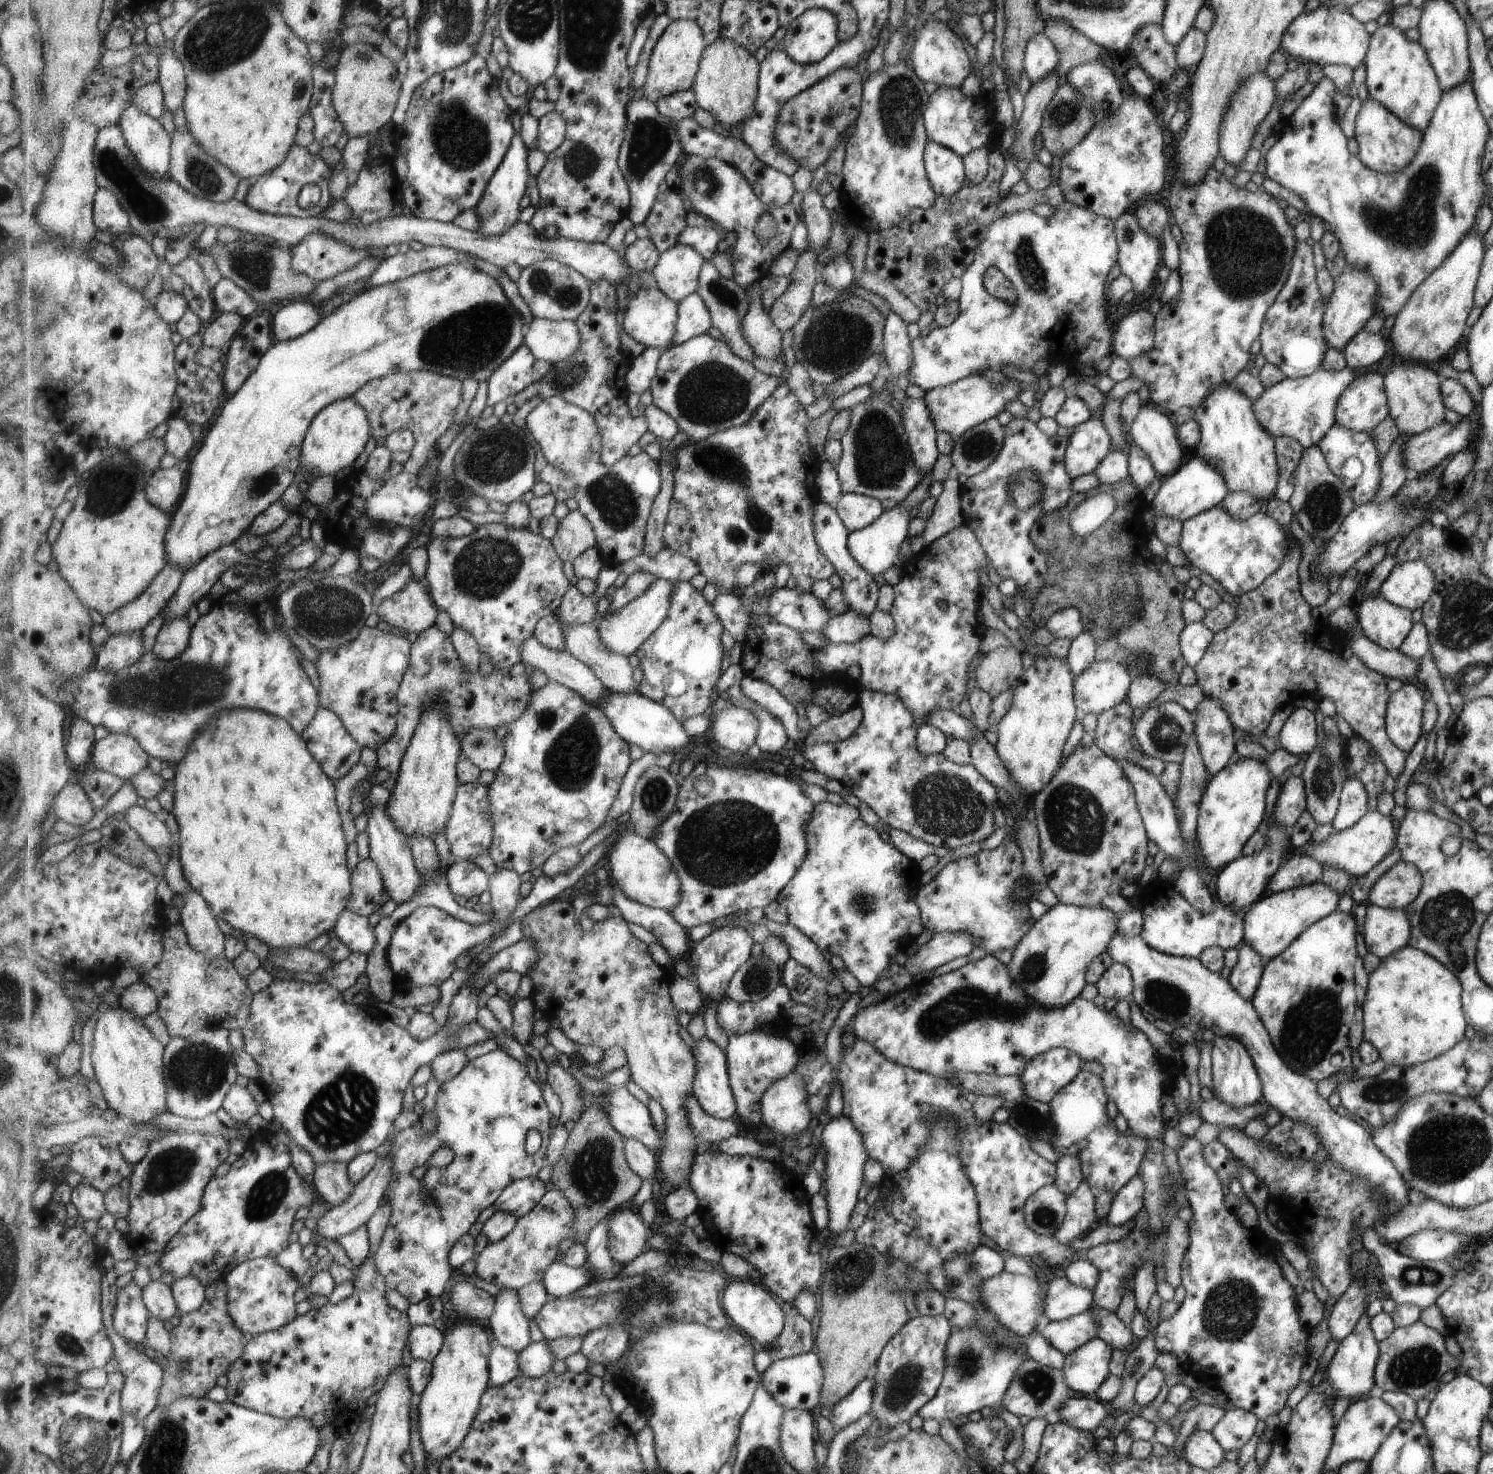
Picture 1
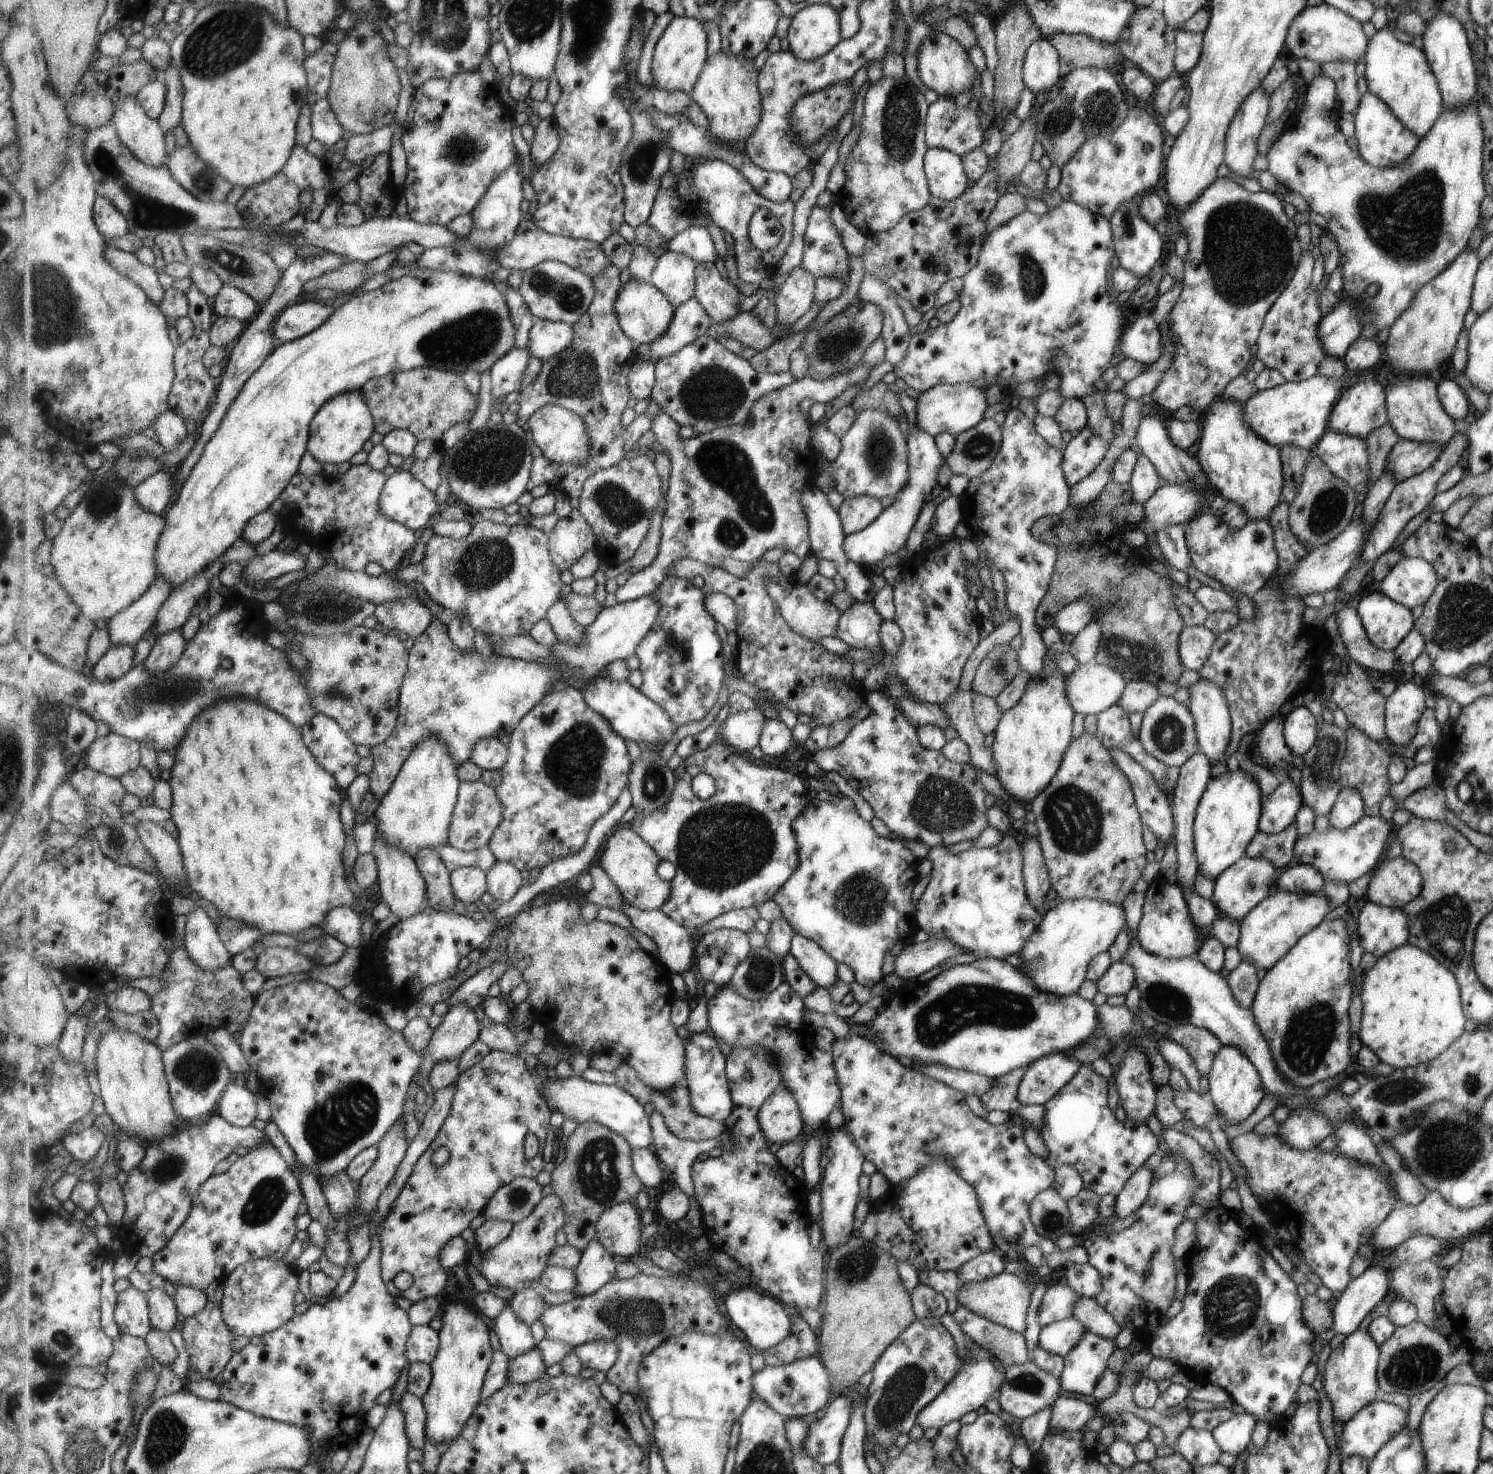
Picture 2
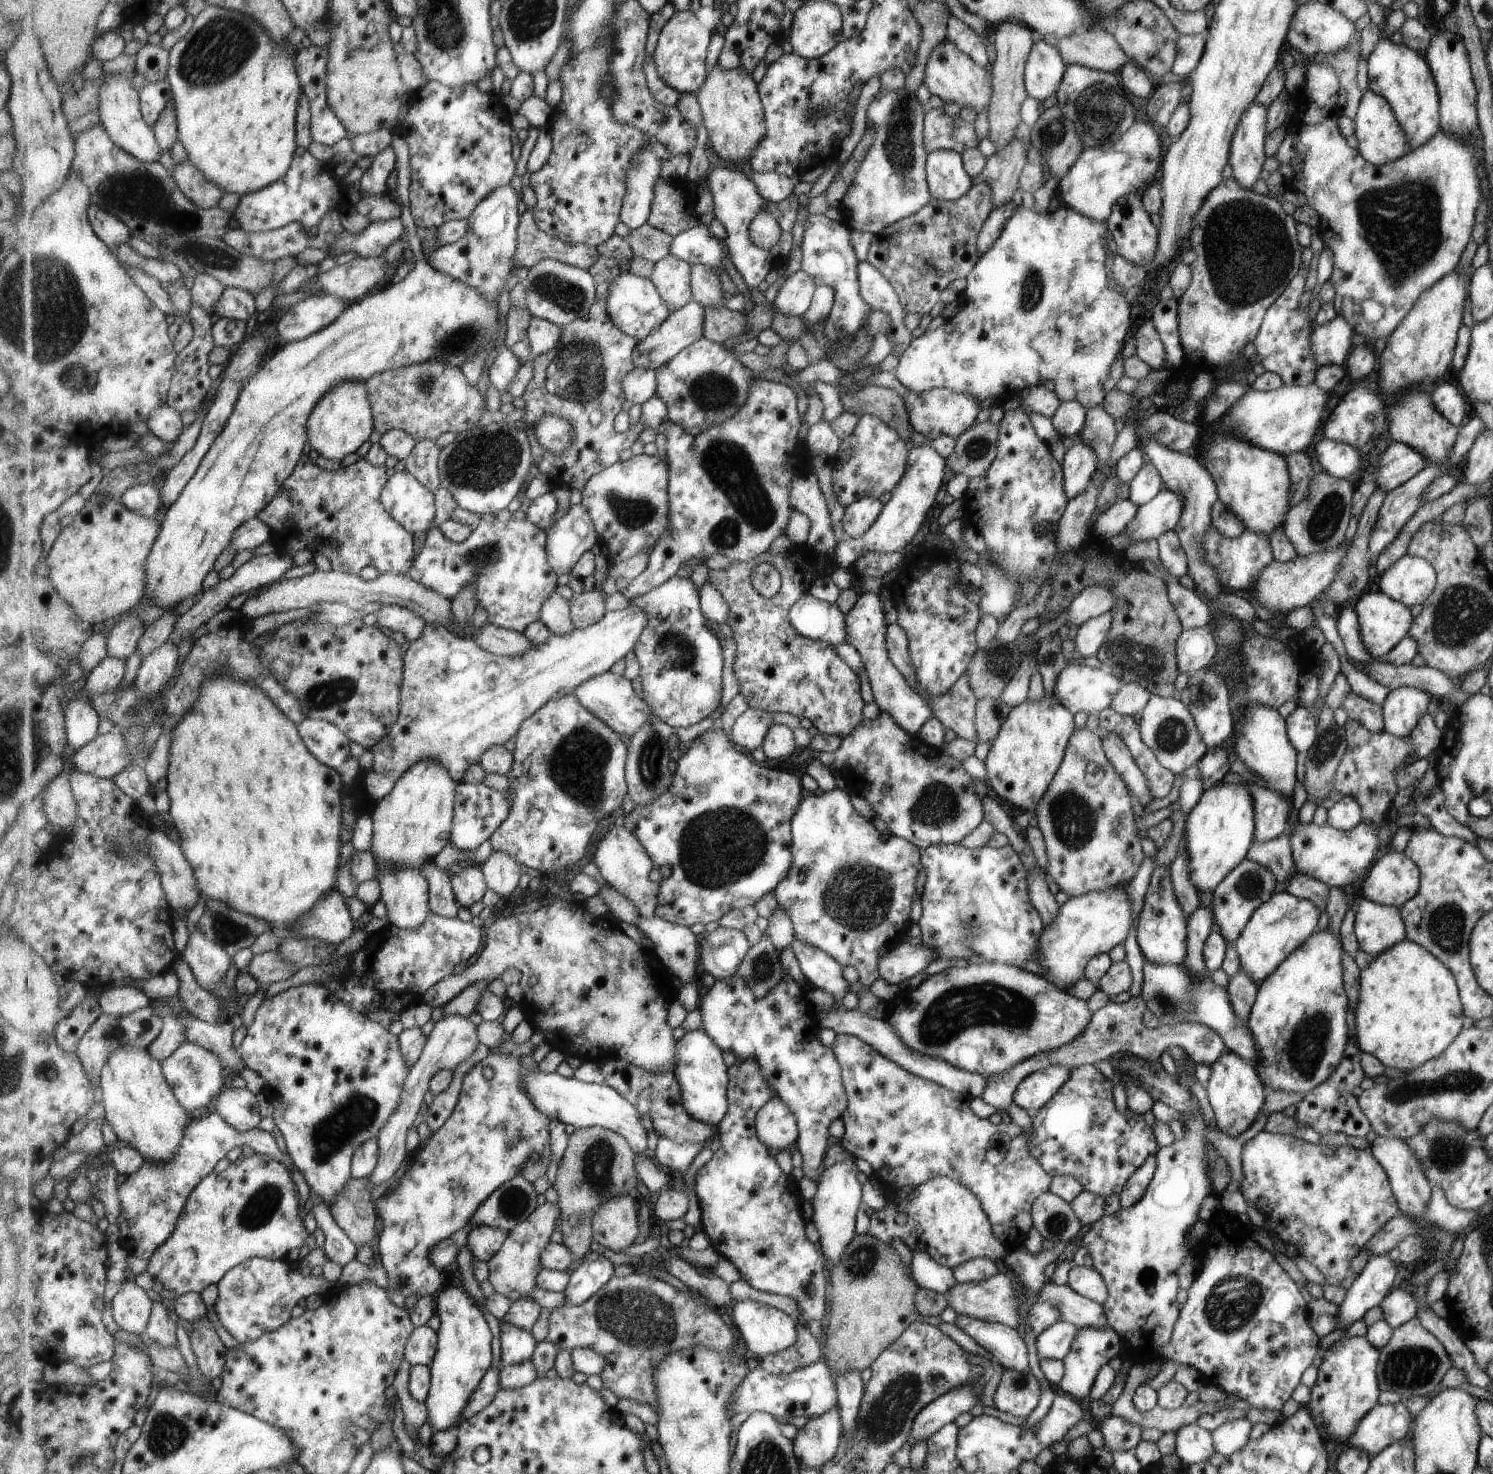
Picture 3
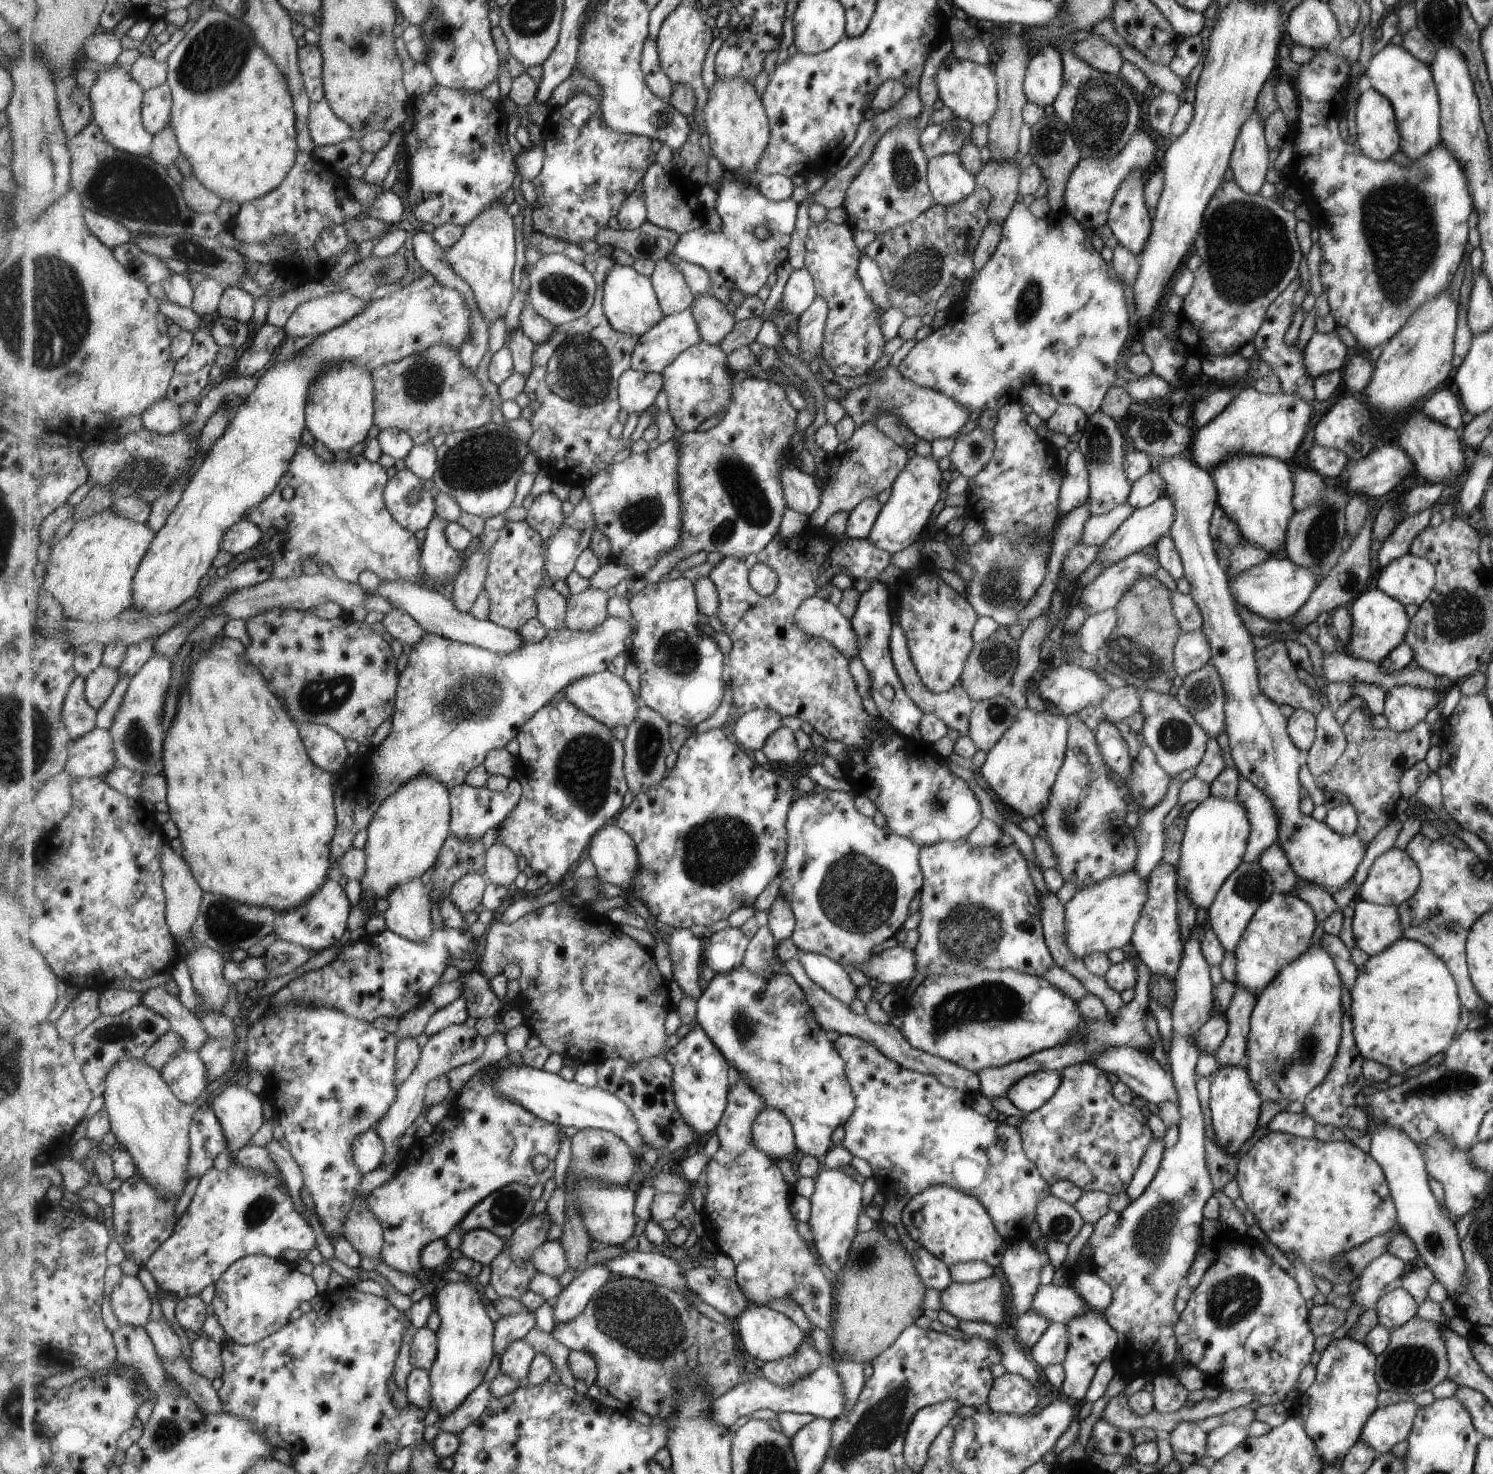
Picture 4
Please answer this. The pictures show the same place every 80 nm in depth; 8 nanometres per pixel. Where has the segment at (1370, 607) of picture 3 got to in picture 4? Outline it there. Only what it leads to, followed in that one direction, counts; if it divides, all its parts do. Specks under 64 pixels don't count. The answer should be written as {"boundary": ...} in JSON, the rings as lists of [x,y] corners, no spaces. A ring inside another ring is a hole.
{"boundary":[[[1378,587],[1364,588],[1350,604],[1348,604],[1352,623],[1350,624],[1350,641],[1348,646],[1343,648],[1346,654],[1377,663],[1394,649],[1406,634],[1407,622],[1410,622],[1399,604],[1398,599],[1391,598],[1390,595],[1380,591]]]}

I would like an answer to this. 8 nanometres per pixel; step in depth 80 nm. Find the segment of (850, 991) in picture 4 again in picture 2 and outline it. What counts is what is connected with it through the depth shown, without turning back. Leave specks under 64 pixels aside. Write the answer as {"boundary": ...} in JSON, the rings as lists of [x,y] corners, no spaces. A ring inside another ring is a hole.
{"boundary":[[[795,932],[791,953],[800,962],[803,970],[814,978],[818,986],[829,988],[837,979],[836,962],[817,942]]]}

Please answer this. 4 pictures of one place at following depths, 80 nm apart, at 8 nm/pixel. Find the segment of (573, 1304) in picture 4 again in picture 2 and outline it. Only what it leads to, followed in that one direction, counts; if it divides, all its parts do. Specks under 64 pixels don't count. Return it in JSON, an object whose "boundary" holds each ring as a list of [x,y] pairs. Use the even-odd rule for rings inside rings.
{"boundary":[[[597,1238],[591,1241],[591,1244],[584,1250],[582,1261],[574,1268],[577,1277],[577,1286],[575,1290],[579,1297],[586,1297],[596,1293],[603,1288],[610,1280],[617,1276],[617,1262],[613,1258],[610,1250]]]}

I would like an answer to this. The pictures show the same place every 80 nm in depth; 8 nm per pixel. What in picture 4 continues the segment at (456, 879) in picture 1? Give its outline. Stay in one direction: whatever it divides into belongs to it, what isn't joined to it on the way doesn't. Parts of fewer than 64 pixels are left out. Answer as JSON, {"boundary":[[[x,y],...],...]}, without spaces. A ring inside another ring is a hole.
{"boundary":[[[479,873],[466,874],[452,888],[451,900],[464,913],[473,912],[483,902],[488,884],[487,878]]]}

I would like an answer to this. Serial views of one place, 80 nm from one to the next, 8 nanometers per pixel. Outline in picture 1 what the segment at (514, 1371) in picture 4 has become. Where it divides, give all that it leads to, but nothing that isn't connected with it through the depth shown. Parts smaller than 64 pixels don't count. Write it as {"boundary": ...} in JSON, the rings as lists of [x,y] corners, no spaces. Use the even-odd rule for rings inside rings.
{"boundary":[[[504,1287],[496,1296],[495,1313],[488,1320],[495,1338],[517,1352],[531,1344],[531,1319],[525,1314],[517,1288]]]}

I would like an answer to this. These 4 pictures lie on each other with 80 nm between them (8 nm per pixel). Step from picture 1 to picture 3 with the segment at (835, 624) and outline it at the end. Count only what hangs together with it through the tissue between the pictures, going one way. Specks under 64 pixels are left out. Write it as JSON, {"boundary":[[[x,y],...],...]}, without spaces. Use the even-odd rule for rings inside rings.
{"boundary":[[[863,591],[857,598],[857,604],[844,616],[846,623],[846,643],[851,645],[859,654],[862,666],[868,676],[873,702],[880,711],[886,712],[895,724],[902,727],[910,734],[916,734],[925,720],[932,716],[927,703],[904,681],[904,676],[893,666],[889,660],[885,631],[887,622],[883,615],[883,603],[879,598],[879,592]]]}

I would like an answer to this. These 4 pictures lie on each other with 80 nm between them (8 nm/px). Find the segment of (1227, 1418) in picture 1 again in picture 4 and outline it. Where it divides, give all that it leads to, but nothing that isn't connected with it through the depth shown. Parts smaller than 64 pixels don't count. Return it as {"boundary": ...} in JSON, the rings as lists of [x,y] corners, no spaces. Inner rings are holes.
{"boundary":[[[1227,1423],[1226,1425],[1216,1426],[1206,1432],[1206,1450],[1204,1456],[1214,1458],[1225,1457],[1230,1450],[1233,1450],[1239,1442],[1245,1440],[1244,1427],[1238,1427]]]}

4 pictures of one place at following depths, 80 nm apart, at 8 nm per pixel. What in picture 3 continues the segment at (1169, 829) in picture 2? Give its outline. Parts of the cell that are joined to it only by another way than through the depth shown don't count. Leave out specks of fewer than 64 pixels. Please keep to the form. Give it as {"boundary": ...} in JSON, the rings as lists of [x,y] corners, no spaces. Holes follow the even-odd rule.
{"boundary":[[[1112,732],[1105,733],[1102,738],[1102,749],[1106,753],[1111,766],[1123,779],[1123,782],[1130,787],[1131,792],[1137,797],[1144,808],[1153,799],[1150,795],[1149,786],[1142,771],[1138,769],[1134,758],[1130,755],[1127,745],[1119,738],[1119,735]]]}

